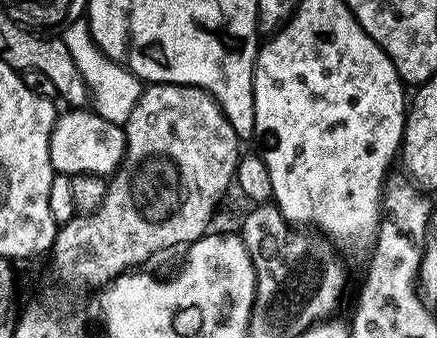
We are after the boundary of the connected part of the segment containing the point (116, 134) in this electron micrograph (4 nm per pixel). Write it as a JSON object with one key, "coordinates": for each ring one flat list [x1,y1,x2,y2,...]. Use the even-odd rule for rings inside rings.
{"coordinates":[[64,109,57,114,56,124,50,137,50,161,52,162,53,172,71,176,90,173,91,175,108,177,120,168,125,150,127,150,127,145,123,126,106,121,106,117,97,115,95,110]]}

